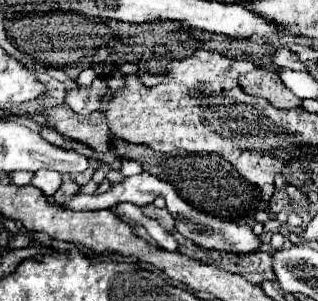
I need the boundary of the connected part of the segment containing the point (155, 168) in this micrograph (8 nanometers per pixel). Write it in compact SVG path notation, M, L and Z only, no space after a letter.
M112 138L112 148L118 158L126 160L136 160L142 164L142 168L148 174L154 174L160 180L170 182L178 194L198 208L200 212L212 214L222 220L232 220L232 222L244 222L248 218L248 212L252 210L268 210L268 204L258 200L256 190L252 184L246 184L234 168L222 156L214 154L186 154L186 152L174 152L174 154L158 154L146 146L140 144L126 144L126 142L116 142Z

